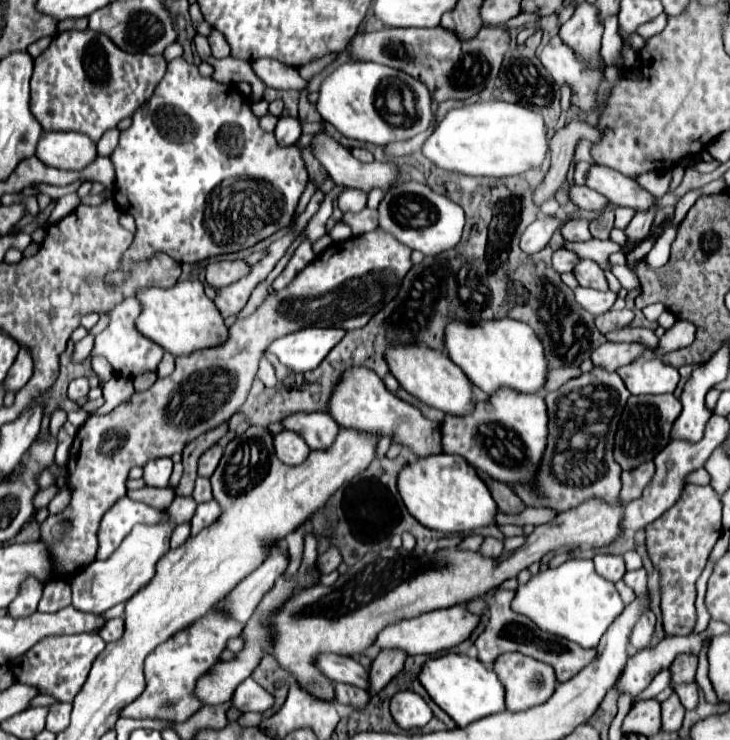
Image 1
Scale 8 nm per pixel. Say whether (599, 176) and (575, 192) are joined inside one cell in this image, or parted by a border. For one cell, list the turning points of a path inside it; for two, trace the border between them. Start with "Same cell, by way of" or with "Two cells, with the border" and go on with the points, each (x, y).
Two cells, with the border (586, 186), (603, 195), (609, 202)

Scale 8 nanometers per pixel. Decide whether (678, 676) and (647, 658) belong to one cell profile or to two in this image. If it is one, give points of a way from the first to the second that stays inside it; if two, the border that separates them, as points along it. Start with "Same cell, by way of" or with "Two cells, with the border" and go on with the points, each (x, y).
Two cells, with the border (669, 669), (672, 666), (672, 663), (675, 661), (675, 658), (679, 657), (680, 655), (694, 654), (698, 658)

